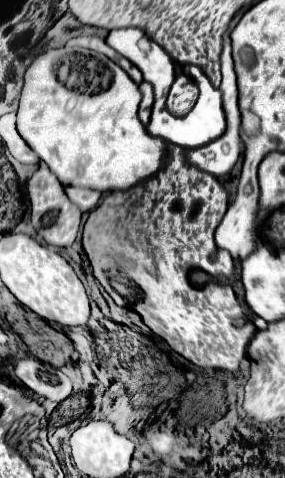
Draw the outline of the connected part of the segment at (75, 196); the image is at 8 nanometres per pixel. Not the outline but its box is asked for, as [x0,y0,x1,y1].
[65,187,101,213]

